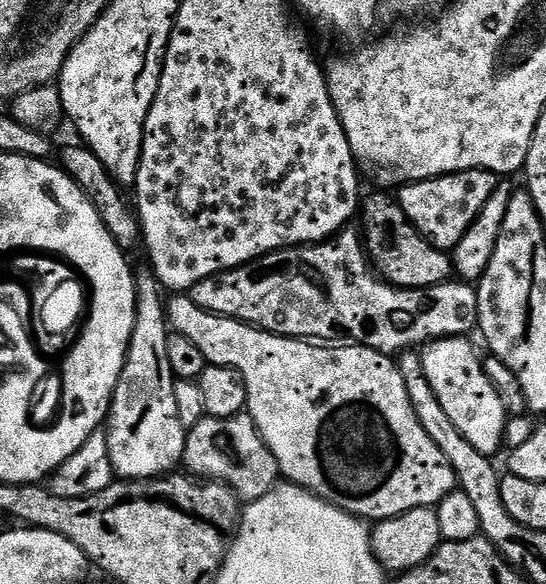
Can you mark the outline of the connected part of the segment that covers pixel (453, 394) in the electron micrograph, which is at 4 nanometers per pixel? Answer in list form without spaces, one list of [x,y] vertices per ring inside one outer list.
[[[468,337],[433,339],[419,352],[419,356],[426,381],[430,381],[430,389],[434,389],[442,410],[448,414],[450,421],[454,421],[458,433],[462,433],[462,437],[466,437],[478,453],[492,457],[499,447],[505,446],[510,416],[502,405],[498,389],[484,372],[481,352],[472,348],[472,341]]]

